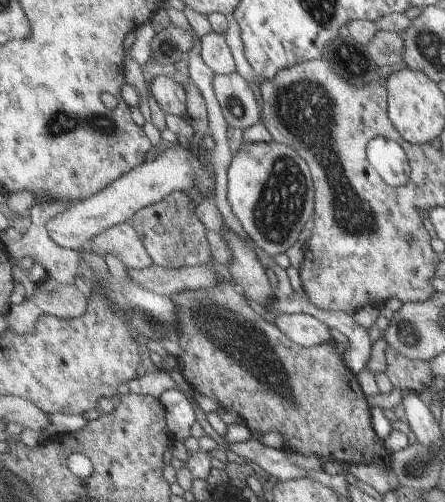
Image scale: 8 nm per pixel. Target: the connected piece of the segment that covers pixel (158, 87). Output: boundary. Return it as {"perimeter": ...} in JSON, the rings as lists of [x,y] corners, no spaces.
{"perimeter":[[[157,76],[147,88],[164,114],[171,113],[184,117],[184,91],[178,83],[172,81],[172,78]]]}

